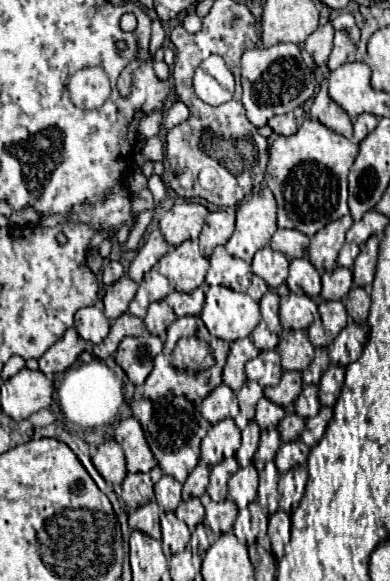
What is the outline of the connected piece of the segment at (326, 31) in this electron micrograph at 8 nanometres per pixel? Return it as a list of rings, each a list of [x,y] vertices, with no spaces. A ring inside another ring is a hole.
[[[327,22],[325,26],[319,26],[319,28],[305,40],[305,50],[311,54],[311,58],[313,58],[313,62],[315,62],[317,66],[327,64],[327,58],[329,58],[329,54],[331,54],[331,50],[333,50],[333,34],[335,34],[335,30],[333,30],[331,22]]]

